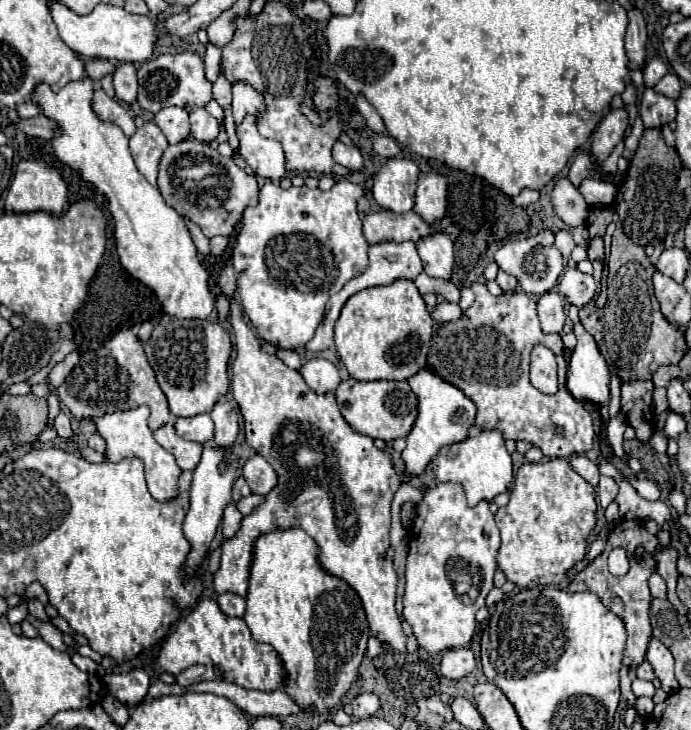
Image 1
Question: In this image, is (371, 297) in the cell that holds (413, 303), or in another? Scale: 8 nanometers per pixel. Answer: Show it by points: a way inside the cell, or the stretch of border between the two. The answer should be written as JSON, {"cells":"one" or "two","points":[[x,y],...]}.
{"cells":"one","points":[[391,311]]}

